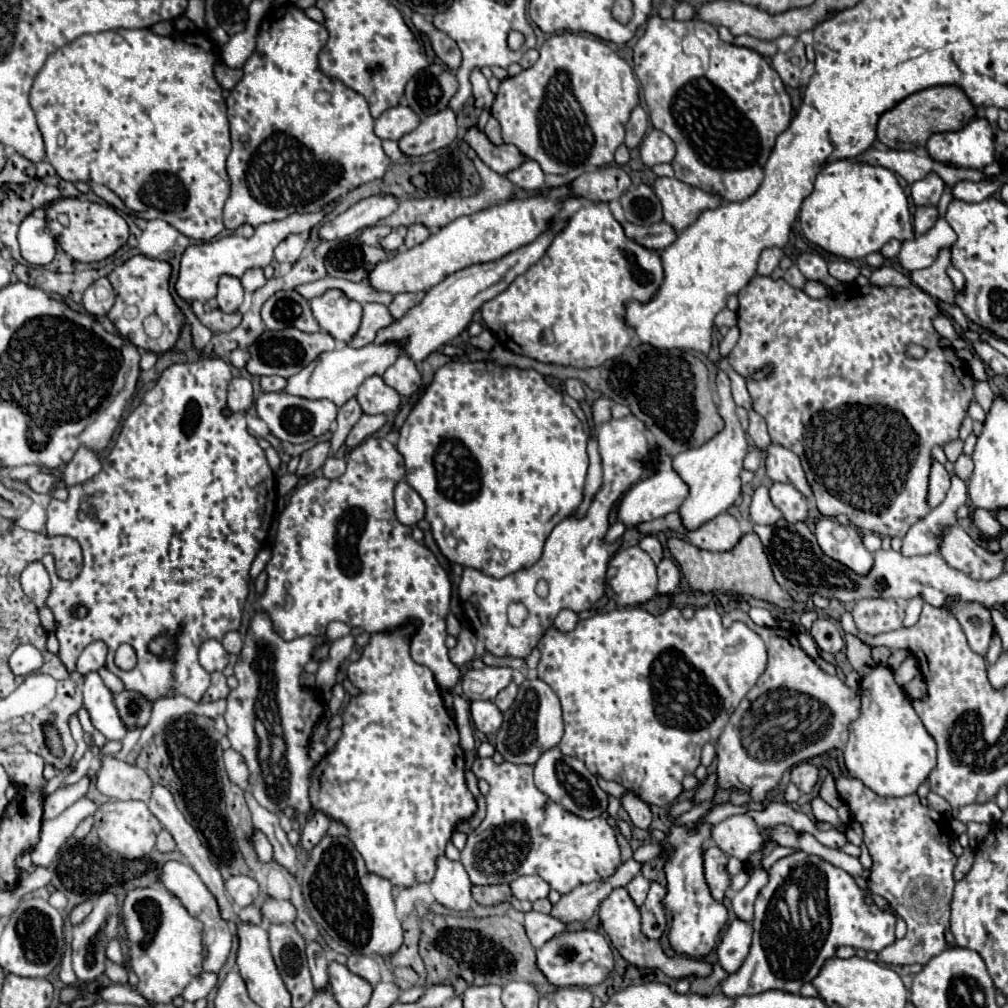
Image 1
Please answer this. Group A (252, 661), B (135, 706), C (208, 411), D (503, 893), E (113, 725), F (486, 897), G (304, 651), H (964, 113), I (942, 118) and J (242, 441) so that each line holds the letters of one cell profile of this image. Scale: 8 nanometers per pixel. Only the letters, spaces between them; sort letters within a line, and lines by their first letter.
A G
B
C J
D F
E
H I

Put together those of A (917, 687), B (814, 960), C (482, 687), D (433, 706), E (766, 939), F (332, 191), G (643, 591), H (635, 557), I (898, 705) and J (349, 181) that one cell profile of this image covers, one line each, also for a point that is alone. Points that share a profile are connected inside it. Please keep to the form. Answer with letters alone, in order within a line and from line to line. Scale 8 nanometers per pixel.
A
B E
C
D
F J
G H
I

